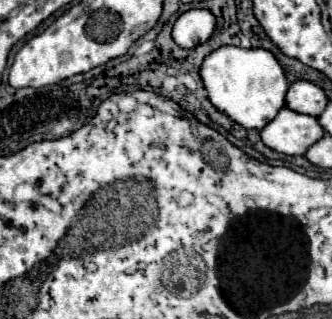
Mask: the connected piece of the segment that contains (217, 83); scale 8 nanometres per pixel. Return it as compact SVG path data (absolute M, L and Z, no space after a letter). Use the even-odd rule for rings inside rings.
M221 46L203 60L199 74L211 104L245 128L261 130L285 108L289 80L277 58L265 48L245 50L239 46Z

